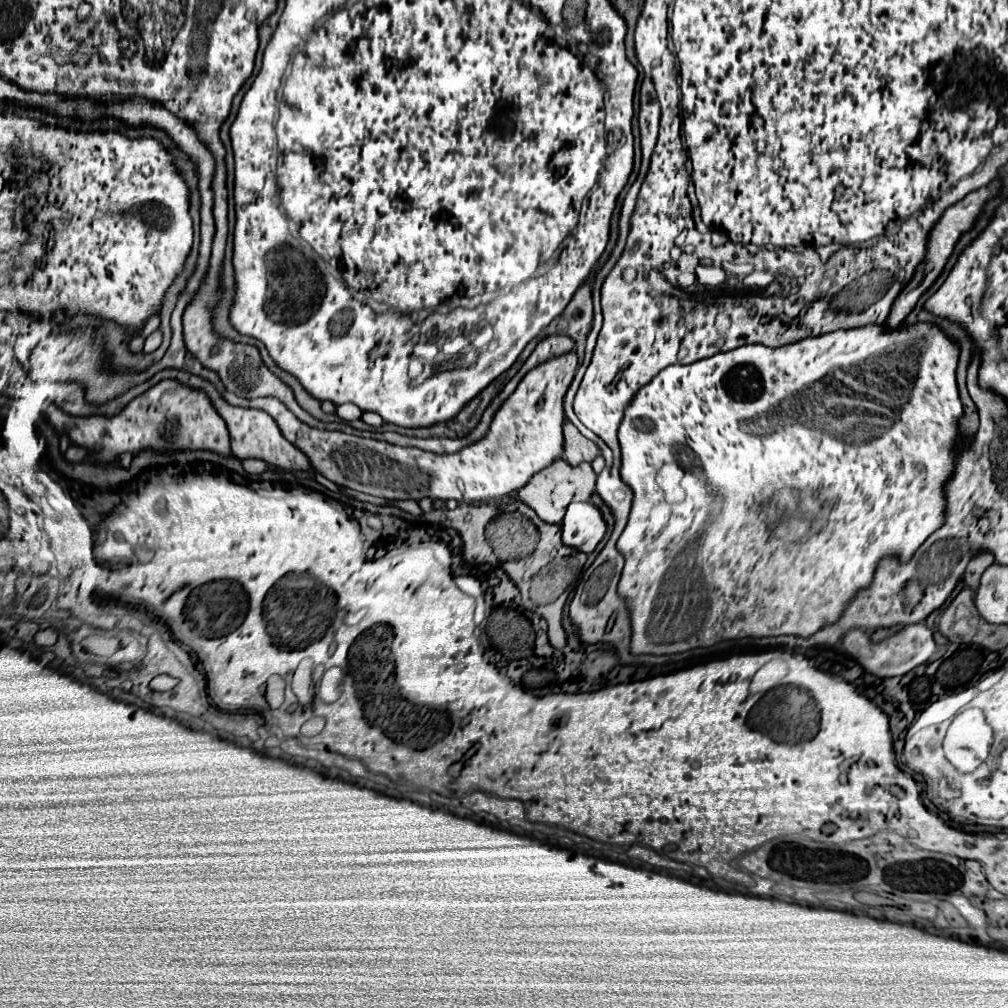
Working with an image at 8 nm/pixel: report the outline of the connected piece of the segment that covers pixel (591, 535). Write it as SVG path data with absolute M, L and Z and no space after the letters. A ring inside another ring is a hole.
M573 502L563 518L563 544L575 546L583 552L593 552L603 540L607 524L601 510L591 502Z

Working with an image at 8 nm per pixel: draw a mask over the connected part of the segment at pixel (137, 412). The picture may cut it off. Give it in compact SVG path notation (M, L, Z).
M161 380L147 392L131 400L115 416L71 416L51 404L51 420L59 432L67 432L69 438L85 448L97 452L99 462L113 462L121 452L139 452L147 446L155 450L181 450L181 448L205 448L221 452L225 456L229 450L229 430L225 420L215 412L209 396L197 388L189 388L181 382Z

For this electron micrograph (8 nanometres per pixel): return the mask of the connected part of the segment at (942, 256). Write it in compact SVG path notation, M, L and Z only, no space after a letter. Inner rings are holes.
M991 182L989 186L983 186L983 188L975 190L975 192L969 192L963 200L959 200L959 202L955 202L951 208L947 208L947 210L943 212L943 216L935 222L935 226L933 226L933 228L931 228L931 232L929 232L927 252L925 252L923 262L915 268L913 278L903 286L903 290L901 290L901 292L899 292L899 296L895 298L895 302L893 302L893 306L891 306L891 312L889 312L889 316L887 316L885 324L883 324L887 330L897 328L897 326L905 320L905 316L915 308L915 304L917 304L919 296L921 296L921 294L923 294L923 292L933 284L933 280L941 274L941 270L943 270L943 266L945 266L945 262L947 262L949 254L953 252L953 246L955 246L955 242L959 240L959 236L961 236L963 232L967 232L967 230L973 226L973 222L975 222L975 218L979 216L979 212L981 212L981 208L983 208L983 204L985 204L991 196L995 196L995 194L997 194L997 190L999 190L999 184L997 184L997 182Z

